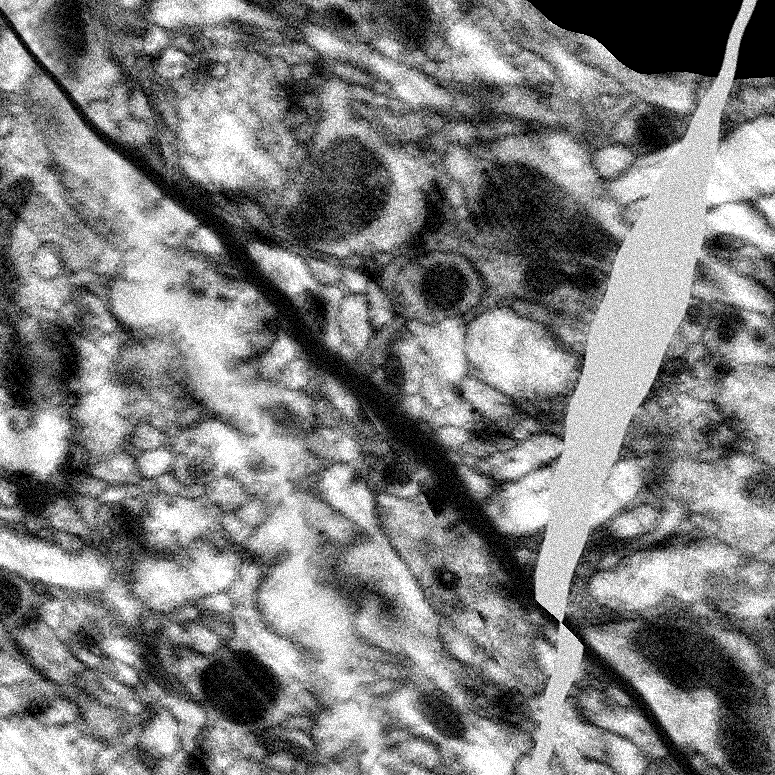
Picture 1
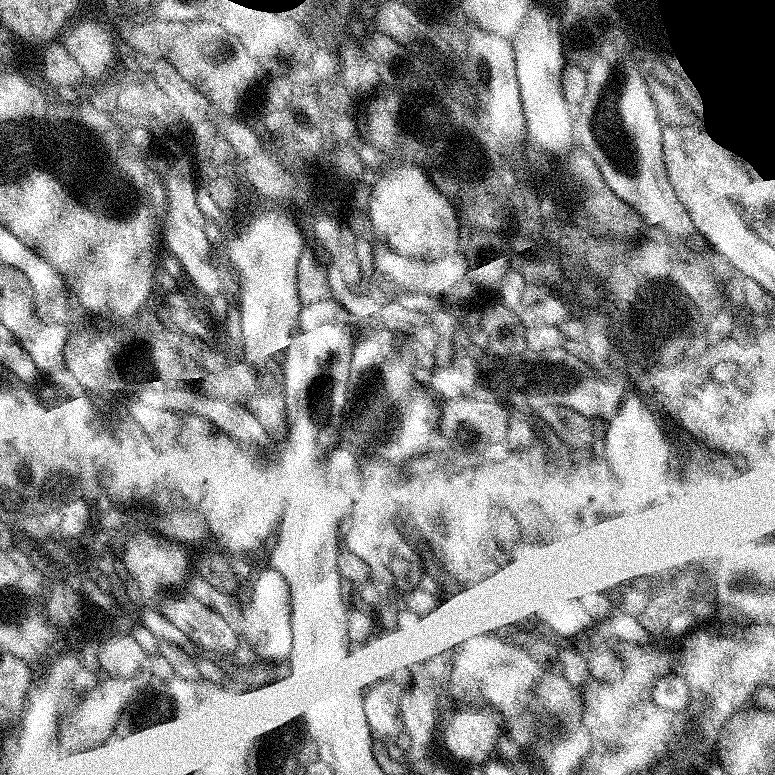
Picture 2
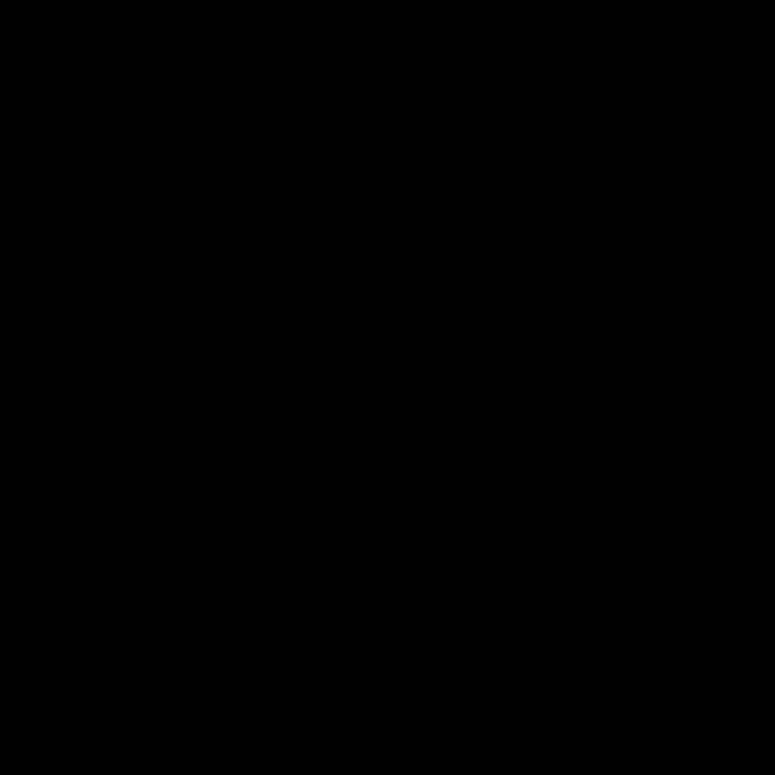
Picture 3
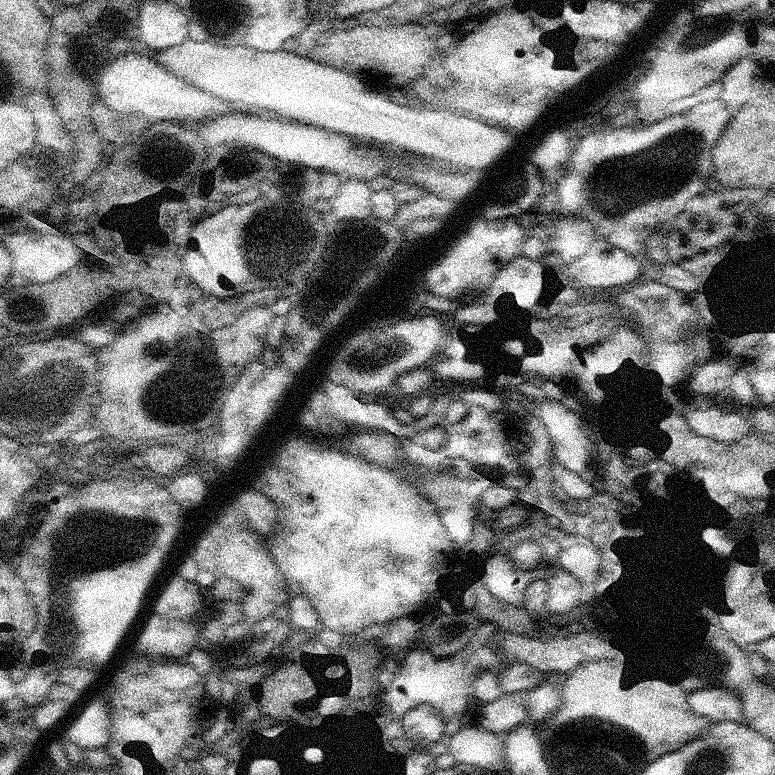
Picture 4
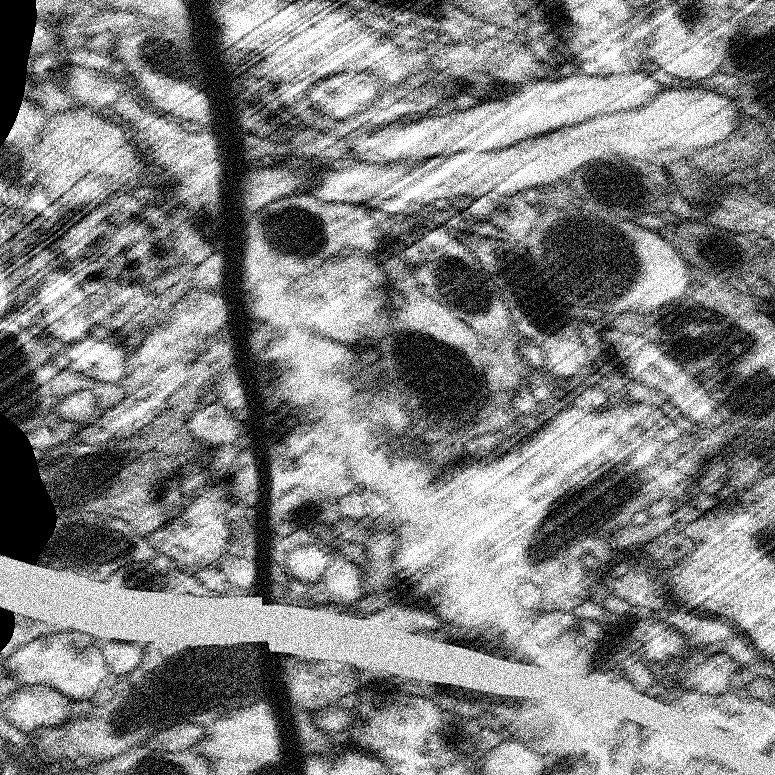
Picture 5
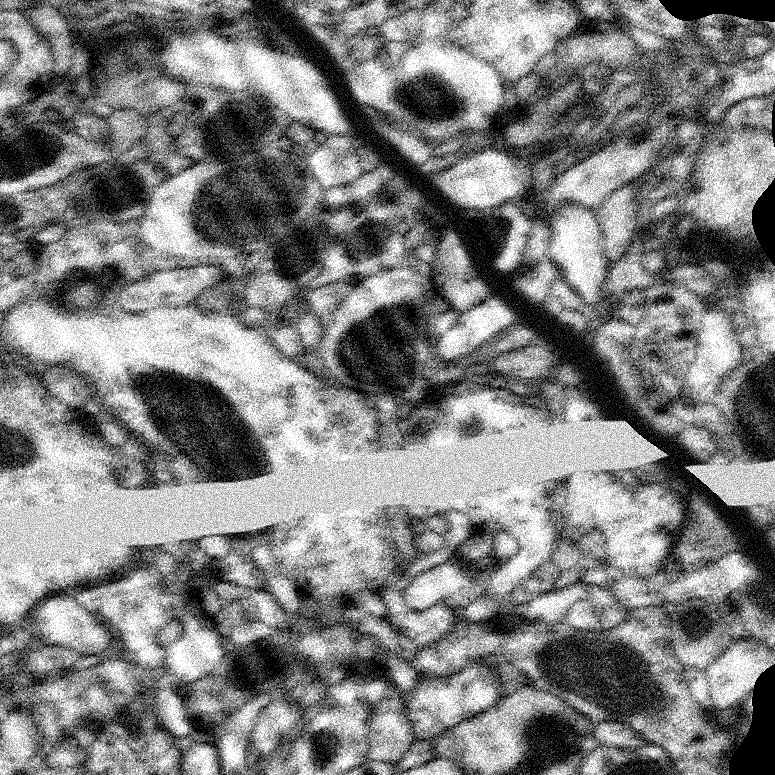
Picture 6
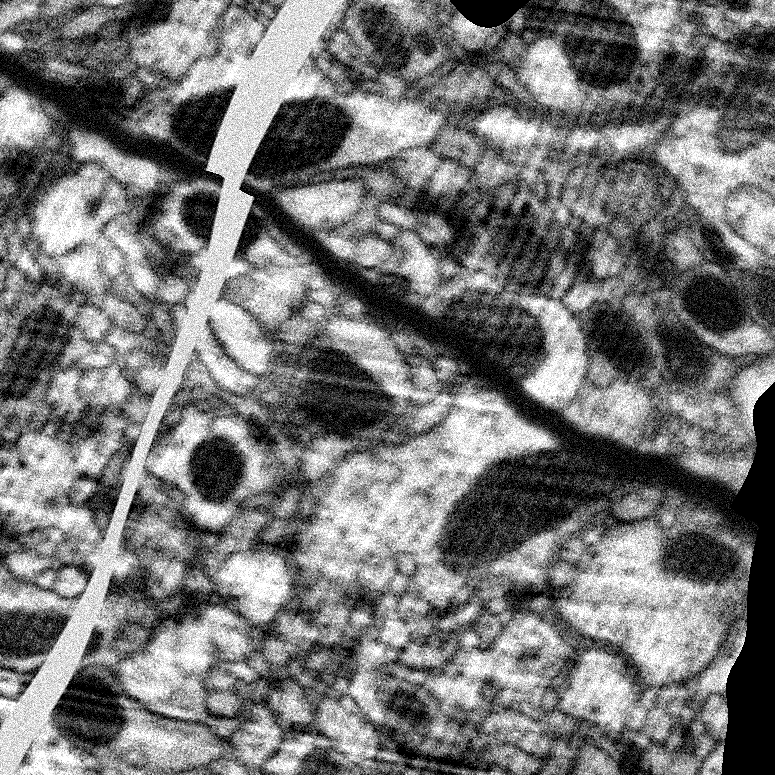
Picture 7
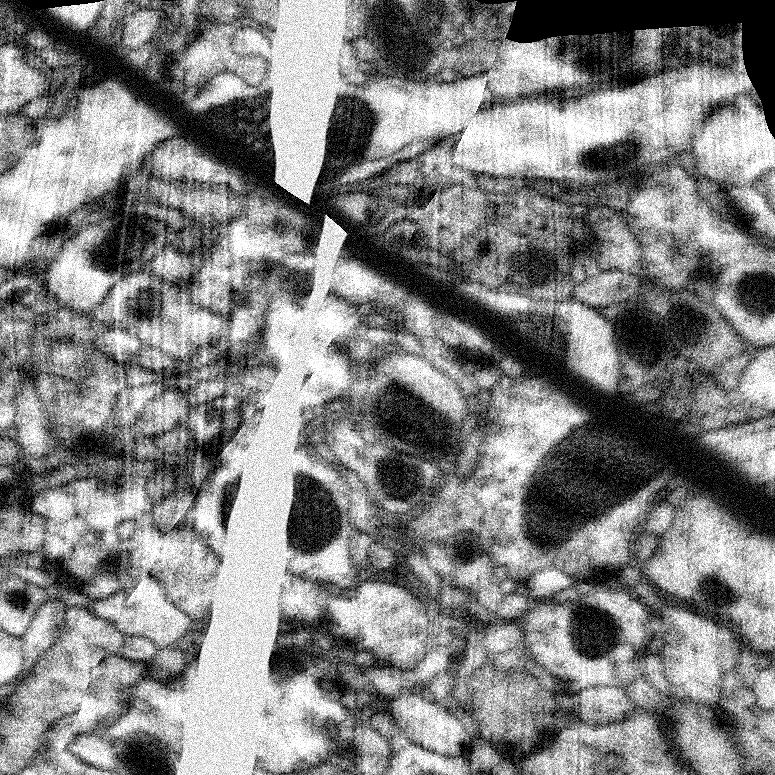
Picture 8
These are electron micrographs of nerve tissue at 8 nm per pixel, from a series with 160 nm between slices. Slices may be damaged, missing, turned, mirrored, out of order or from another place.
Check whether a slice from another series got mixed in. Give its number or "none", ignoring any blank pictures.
none

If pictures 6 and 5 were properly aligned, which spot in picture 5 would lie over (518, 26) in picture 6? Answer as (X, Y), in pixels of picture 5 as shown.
(292, 32)

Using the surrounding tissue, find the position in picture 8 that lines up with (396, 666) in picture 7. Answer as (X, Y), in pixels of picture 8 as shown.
(475, 662)

